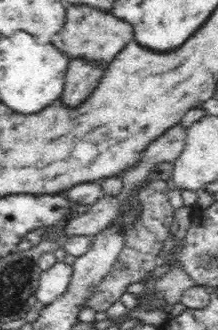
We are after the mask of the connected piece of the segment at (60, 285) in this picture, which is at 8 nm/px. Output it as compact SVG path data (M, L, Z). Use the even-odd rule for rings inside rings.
M57 261L49 270L42 271L36 290L37 300L45 306L57 300L68 289L72 270L71 265Z

